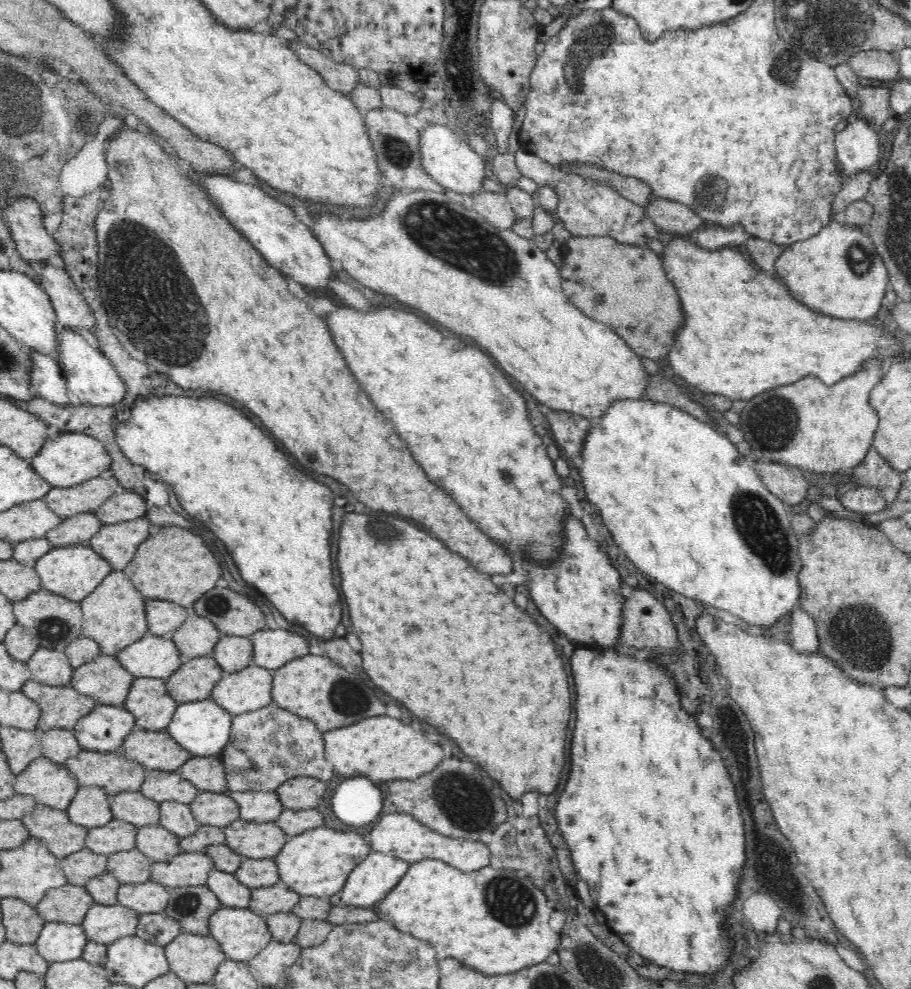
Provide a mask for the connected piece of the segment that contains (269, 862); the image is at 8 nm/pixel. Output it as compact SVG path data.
M244 857L240 868L234 872L240 883L249 889L268 887L280 882L275 859L254 859Z

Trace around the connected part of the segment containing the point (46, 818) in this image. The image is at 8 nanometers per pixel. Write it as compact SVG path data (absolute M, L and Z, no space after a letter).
M37 803L21 821L30 836L42 841L59 859L87 848L87 828L74 824L66 811Z

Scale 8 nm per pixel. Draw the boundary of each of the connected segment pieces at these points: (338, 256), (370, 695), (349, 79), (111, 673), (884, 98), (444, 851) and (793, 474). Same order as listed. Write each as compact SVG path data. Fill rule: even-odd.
M399 190L398 193L394 193L394 196L390 196L390 200L388 200L386 208L382 210L382 214L370 216L370 218L364 218L364 220L354 220L354 218L346 220L342 216L330 215L326 214L326 212L317 214L315 217L312 217L312 220L314 222L311 230L312 234L318 239L318 242L321 242L326 255L336 262L340 269L346 270L347 274L350 274L354 280L360 282L366 288L390 294L392 298L398 298L398 302L408 304L408 306L420 310L422 314L426 314L428 318L438 322L440 326L474 340L480 348L484 348L500 364L500 368L518 380L524 390L532 394L537 401L545 404L548 408L554 411L578 414L588 420L596 420L606 412L606 409L614 401L638 400L646 397L645 388L650 375L644 369L641 357L610 326L586 316L568 298L561 287L561 270L548 259L546 253L534 243L533 239L516 235L511 228L499 230L473 208L465 208L461 203L445 196L444 193L430 190L411 192Z
M306 654L286 662L272 673L270 694L273 702L291 713L308 719L323 734L338 726L350 726L362 718L386 714L386 702L380 700L378 692L370 684L362 684L362 678L342 670L330 658Z
M299 40L290 42L287 46L298 55L298 58L304 64L324 77L325 82L332 90L343 93L356 88L356 82L359 79L356 67L336 62L321 51L312 49Z
M100 655L92 662L74 667L69 686L75 688L80 694L92 697L96 704L122 706L126 694L130 692L130 684L135 676L129 673L122 665L118 664L116 656Z
M858 87L860 110L866 122L873 127L880 128L894 113L889 105L890 89L887 87Z
M394 812L382 814L370 832L372 851L398 857L406 862L418 862L424 858L438 859L452 865L455 869L470 873L490 864L490 849L480 841L459 839L436 833L435 830L414 820L409 814Z
M753 462L753 466L770 493L787 506L800 504L806 498L811 485L801 471L772 462Z

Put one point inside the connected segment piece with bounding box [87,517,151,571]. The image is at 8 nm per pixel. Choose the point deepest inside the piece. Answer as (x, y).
(116, 543)

